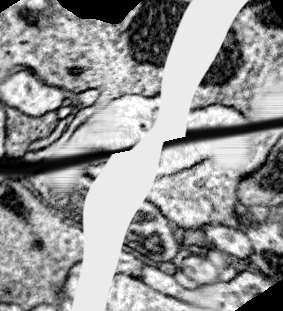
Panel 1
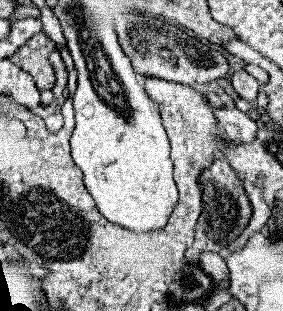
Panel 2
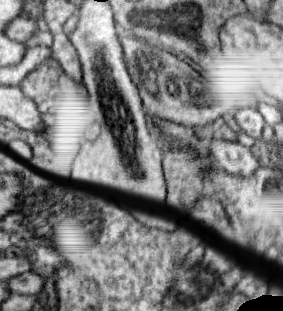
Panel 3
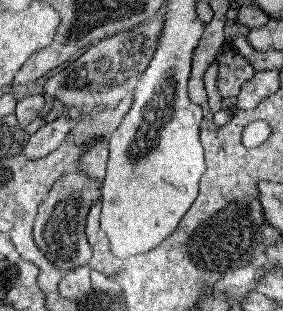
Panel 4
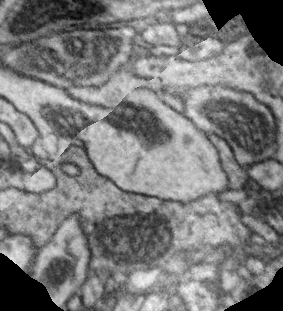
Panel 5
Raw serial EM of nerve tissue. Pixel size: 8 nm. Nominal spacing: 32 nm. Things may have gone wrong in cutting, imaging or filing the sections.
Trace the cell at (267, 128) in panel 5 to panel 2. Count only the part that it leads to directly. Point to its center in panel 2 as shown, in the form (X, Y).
(226, 211)

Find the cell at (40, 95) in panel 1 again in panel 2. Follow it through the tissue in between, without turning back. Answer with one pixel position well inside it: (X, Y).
(3, 77)

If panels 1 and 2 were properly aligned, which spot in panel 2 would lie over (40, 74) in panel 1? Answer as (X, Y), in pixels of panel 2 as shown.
(0, 100)

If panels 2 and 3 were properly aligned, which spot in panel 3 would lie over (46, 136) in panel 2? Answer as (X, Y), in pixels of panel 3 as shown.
(47, 160)

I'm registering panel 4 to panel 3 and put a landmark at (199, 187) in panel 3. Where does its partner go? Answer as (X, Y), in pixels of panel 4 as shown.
(75, 166)

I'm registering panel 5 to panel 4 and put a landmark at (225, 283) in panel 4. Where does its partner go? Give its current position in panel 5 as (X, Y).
(159, 275)

